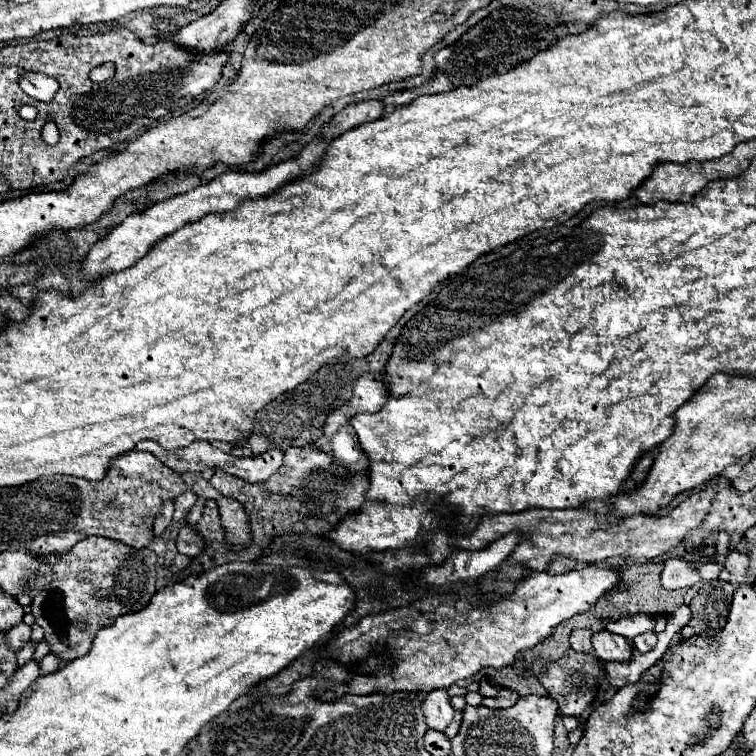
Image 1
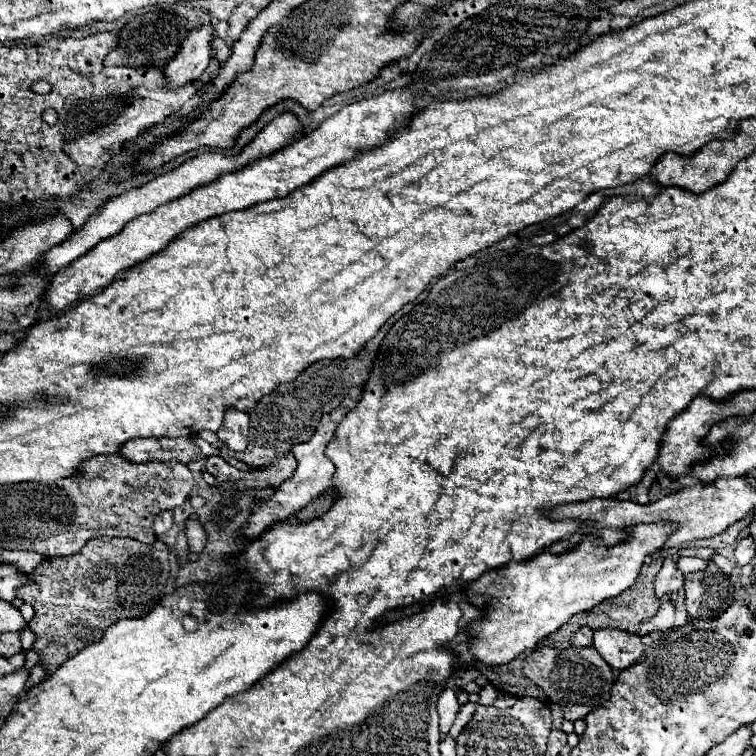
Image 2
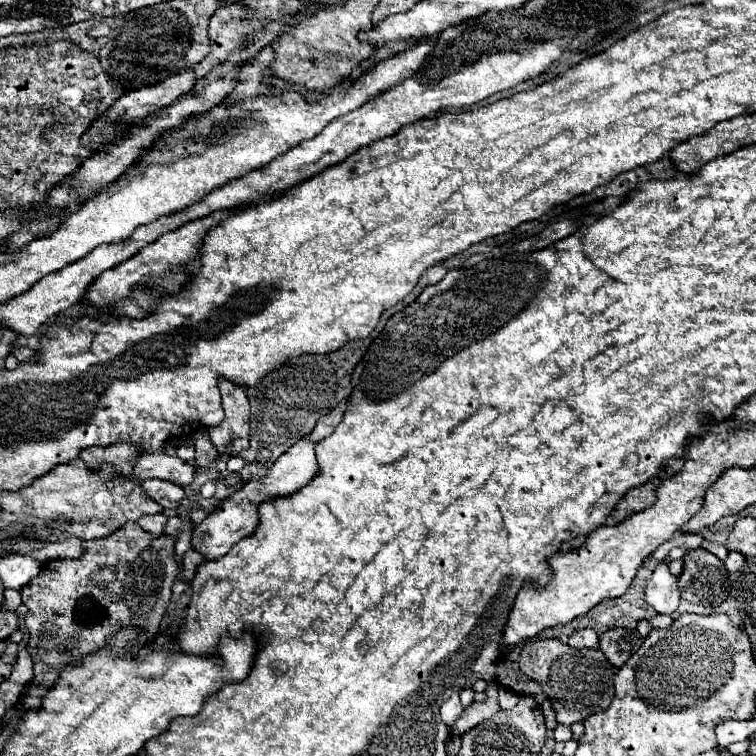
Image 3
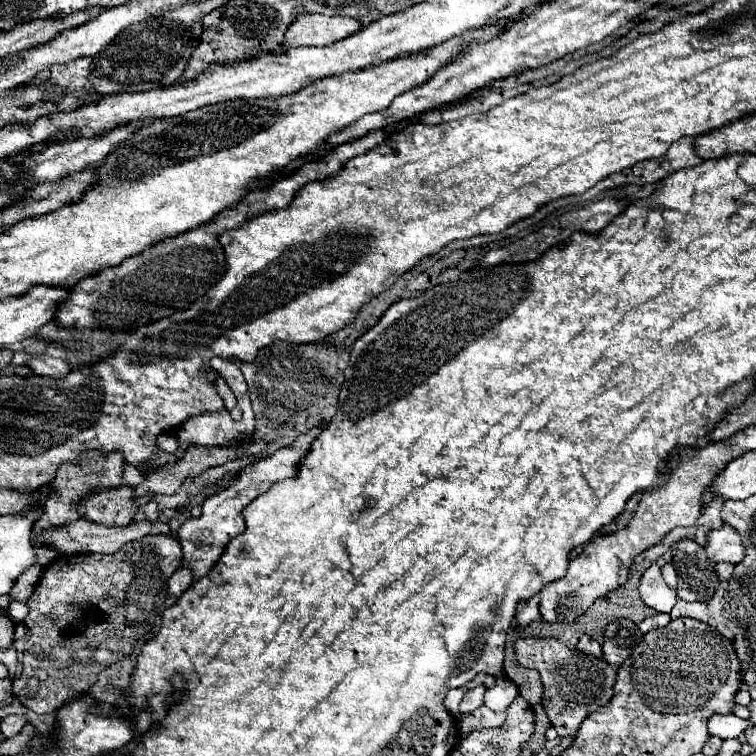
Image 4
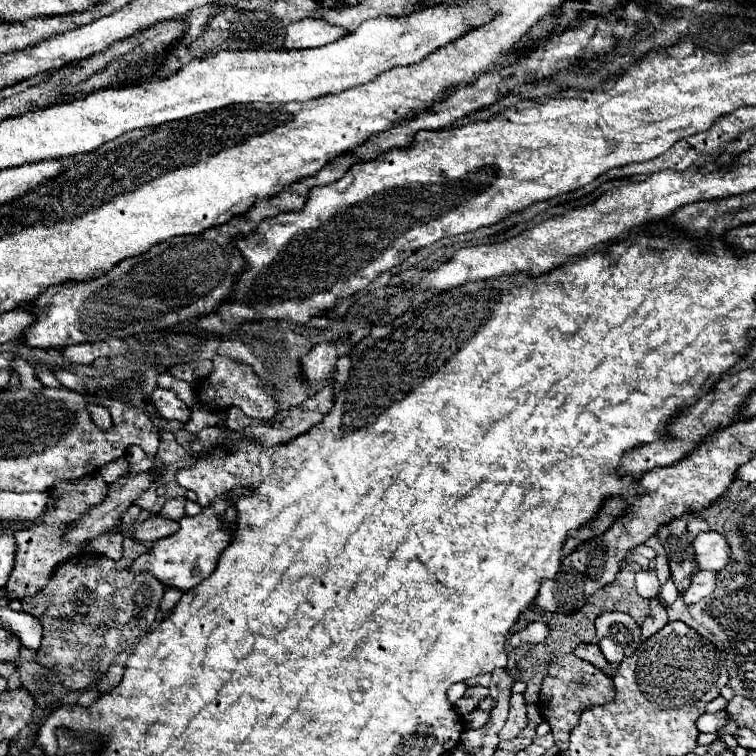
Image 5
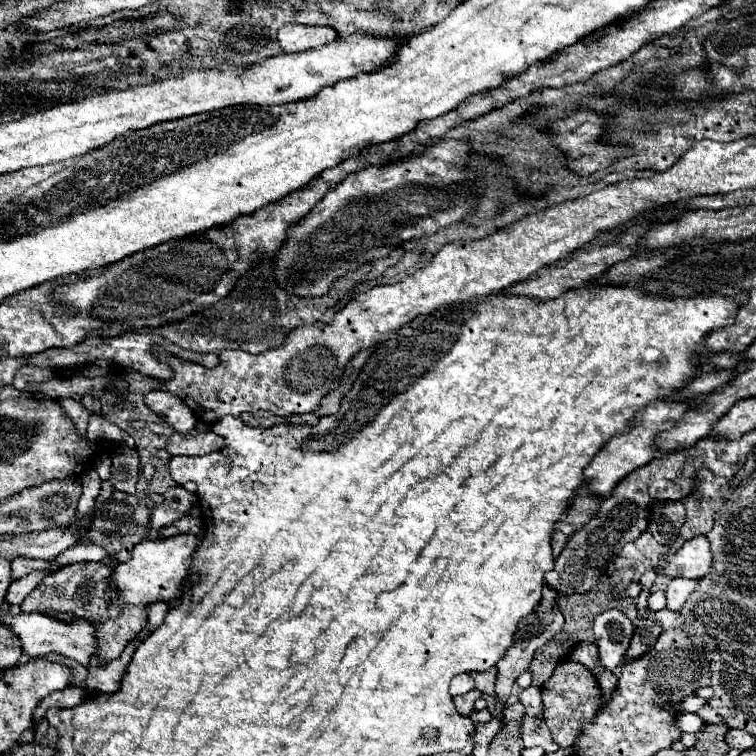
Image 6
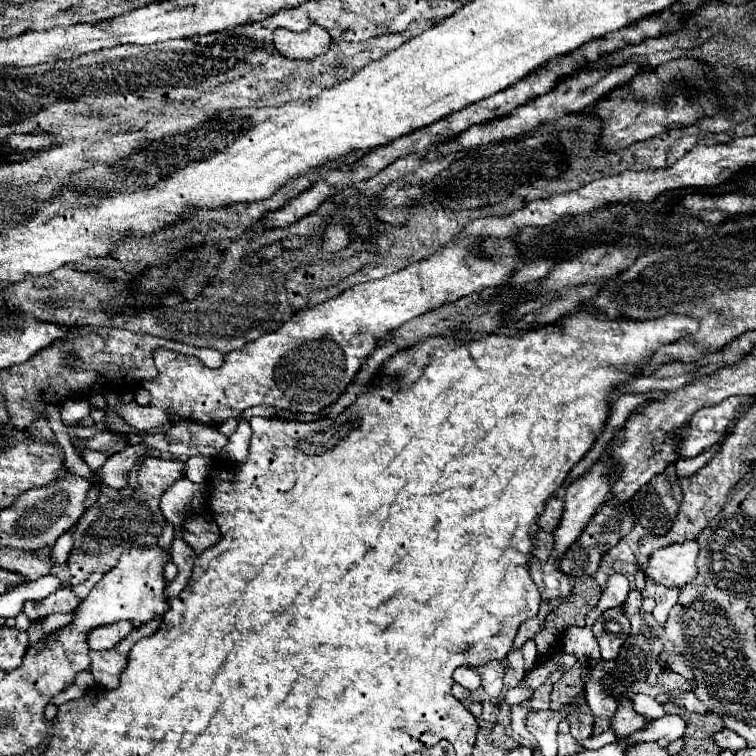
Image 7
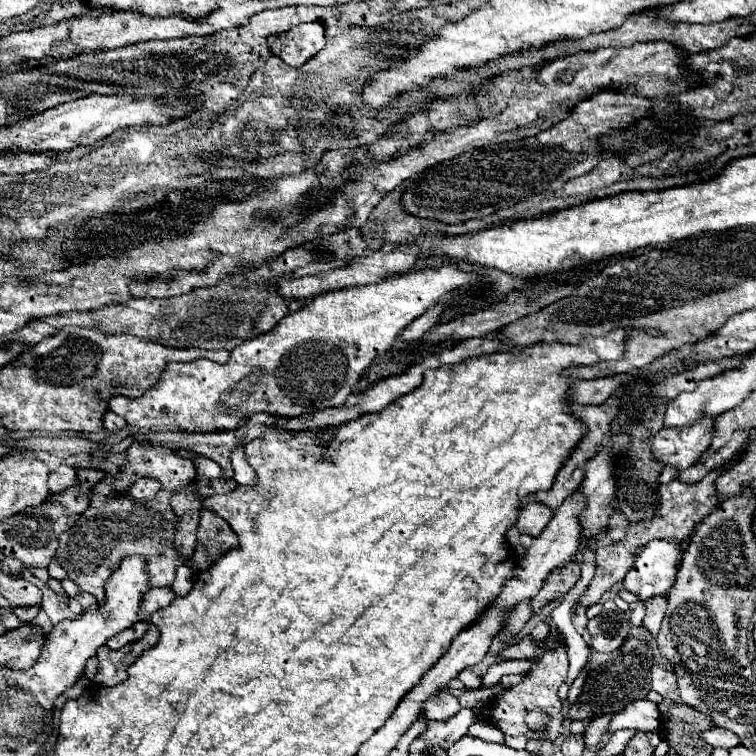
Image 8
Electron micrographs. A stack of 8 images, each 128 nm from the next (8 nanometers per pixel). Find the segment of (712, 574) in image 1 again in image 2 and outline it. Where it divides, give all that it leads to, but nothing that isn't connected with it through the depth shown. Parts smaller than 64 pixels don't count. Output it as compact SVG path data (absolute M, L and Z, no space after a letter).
M680 558L678 560L678 570L684 572L684 574L706 570L706 566L708 566L706 560L700 560L700 558Z

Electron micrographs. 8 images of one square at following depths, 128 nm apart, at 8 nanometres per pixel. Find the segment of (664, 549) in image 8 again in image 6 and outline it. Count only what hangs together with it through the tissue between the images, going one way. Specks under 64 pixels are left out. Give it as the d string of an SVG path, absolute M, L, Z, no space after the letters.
M706 536L688 540L676 554L664 556L656 570L672 578L704 578L712 570L712 550Z

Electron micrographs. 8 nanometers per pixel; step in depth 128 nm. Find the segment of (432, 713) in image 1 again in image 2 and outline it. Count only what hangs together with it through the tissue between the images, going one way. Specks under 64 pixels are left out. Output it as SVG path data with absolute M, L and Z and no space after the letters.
M450 688L442 690L442 694L438 698L438 714L440 714L440 732L442 734L446 734L450 730L456 714L458 714L458 708L460 708L460 704L456 700L454 690L450 690Z

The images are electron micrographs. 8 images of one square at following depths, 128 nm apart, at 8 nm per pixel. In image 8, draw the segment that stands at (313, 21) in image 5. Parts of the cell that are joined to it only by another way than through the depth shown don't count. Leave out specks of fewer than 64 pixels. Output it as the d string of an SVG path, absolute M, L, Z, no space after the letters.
M318 22L298 24L292 30L278 34L270 42L272 54L280 56L288 66L302 66L326 46L324 26Z

